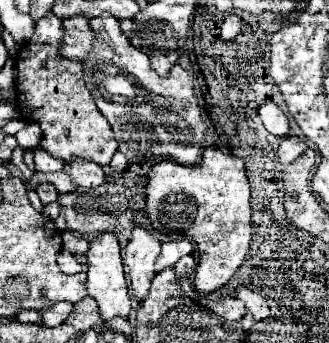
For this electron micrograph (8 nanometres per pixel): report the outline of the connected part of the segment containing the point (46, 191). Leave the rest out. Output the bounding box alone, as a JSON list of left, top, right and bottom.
[35,182,57,204]

